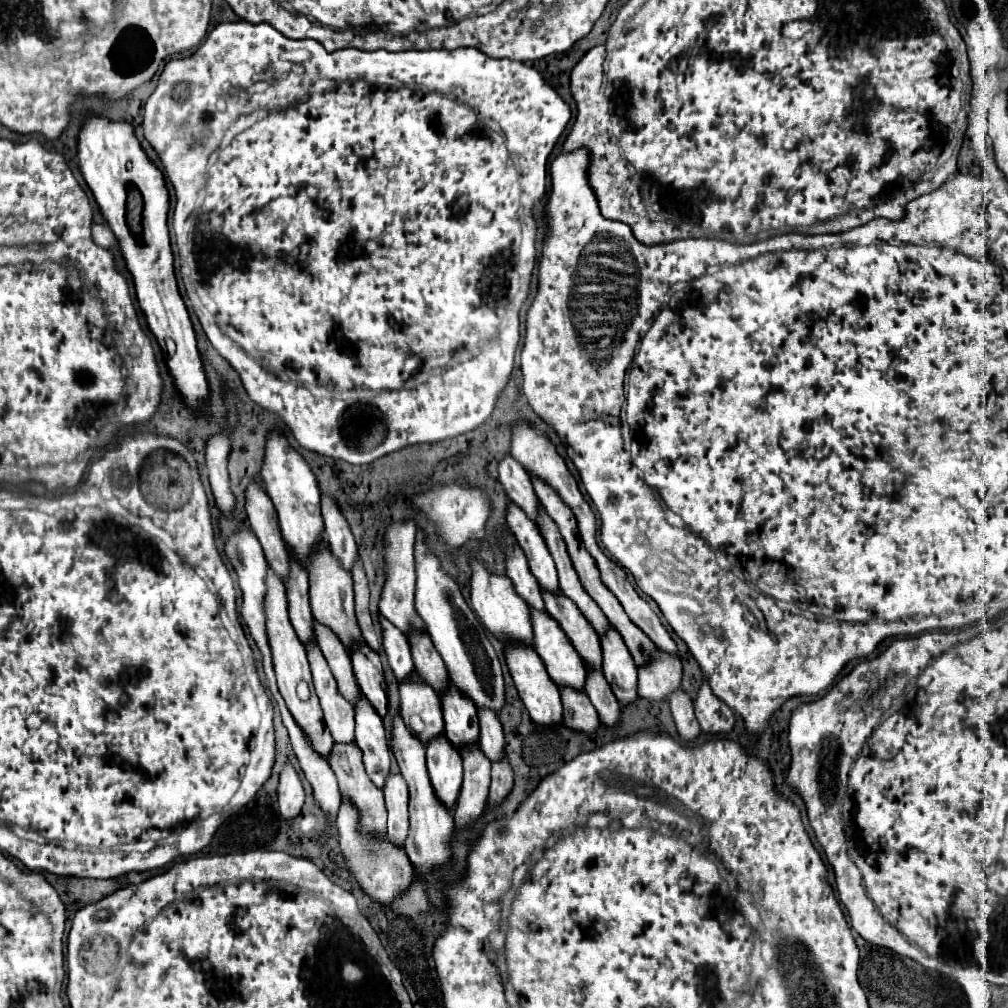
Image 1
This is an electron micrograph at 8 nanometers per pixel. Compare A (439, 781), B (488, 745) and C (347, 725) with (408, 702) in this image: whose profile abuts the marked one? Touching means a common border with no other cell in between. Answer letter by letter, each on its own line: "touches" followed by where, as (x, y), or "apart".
A: touches (435, 737)
B: apart
C: apart

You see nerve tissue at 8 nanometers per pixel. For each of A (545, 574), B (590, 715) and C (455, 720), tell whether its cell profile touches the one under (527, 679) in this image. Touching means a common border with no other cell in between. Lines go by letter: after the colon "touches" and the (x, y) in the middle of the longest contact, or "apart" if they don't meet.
A: apart
B: touches (562, 705)
C: apart

